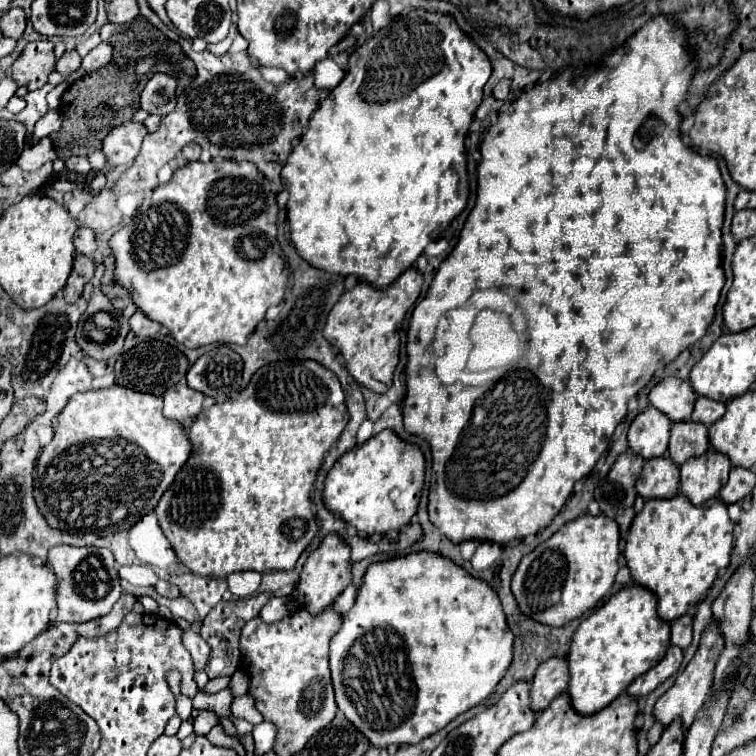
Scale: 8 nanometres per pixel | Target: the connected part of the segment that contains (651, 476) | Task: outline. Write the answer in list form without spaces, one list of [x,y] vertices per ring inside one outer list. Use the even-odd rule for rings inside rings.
[[[669,458],[647,460],[635,488],[645,500],[673,498],[679,494],[679,468]]]

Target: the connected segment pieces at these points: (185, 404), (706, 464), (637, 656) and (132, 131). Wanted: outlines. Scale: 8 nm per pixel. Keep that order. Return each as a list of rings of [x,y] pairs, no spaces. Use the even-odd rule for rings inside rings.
[[[179,382],[179,386],[171,386],[165,394],[165,406],[163,414],[175,422],[183,422],[185,418],[195,418],[201,412],[203,394],[197,390],[191,390],[185,382]]]
[[[709,450],[699,458],[689,458],[681,466],[681,494],[693,504],[701,506],[703,502],[715,498],[725,486],[731,464],[727,456]]]
[[[637,584],[619,590],[587,620],[583,620],[571,638],[571,646],[565,656],[569,664],[567,696],[571,706],[581,716],[599,712],[625,692],[635,678],[651,670],[665,656],[667,648],[669,624],[657,616],[655,596]]]
[[[125,122],[107,134],[107,138],[103,140],[101,152],[105,154],[111,166],[131,164],[137,158],[145,136],[147,136],[147,130],[143,124]]]

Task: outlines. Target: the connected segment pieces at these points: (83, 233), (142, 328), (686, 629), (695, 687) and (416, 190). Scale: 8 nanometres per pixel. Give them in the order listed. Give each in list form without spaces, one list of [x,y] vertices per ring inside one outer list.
[[[79,226],[77,232],[75,232],[75,248],[77,252],[93,258],[93,252],[95,252],[95,234],[91,228],[85,228],[85,226]]]
[[[139,310],[129,318],[129,326],[131,326],[133,334],[137,334],[137,336],[153,336],[153,334],[157,334],[159,328],[161,328],[161,324],[149,320],[149,318],[147,318],[143,312],[139,312]]]
[[[685,614],[671,622],[671,644],[673,646],[679,646],[685,650],[691,644],[691,624],[693,624],[691,614]]]
[[[713,622],[711,628],[707,628],[707,630],[703,632],[701,644],[699,644],[695,656],[691,658],[691,662],[687,664],[687,668],[683,670],[683,674],[675,680],[673,688],[669,688],[669,690],[657,700],[657,704],[655,704],[655,708],[653,708],[653,716],[655,716],[655,720],[657,720],[661,726],[669,726],[669,724],[671,724],[673,720],[677,720],[677,718],[681,720],[681,724],[683,724],[685,730],[691,726],[691,722],[695,720],[695,714],[703,708],[703,704],[705,704],[705,700],[707,700],[707,696],[709,696],[709,692],[711,692],[713,670],[715,670],[715,662],[717,662],[721,650],[723,650],[723,638],[721,638],[721,634],[719,634],[719,630],[717,630],[717,624]]]
[[[415,12],[391,20],[385,28],[381,28],[373,38],[369,38],[361,48],[357,48],[351,58],[345,72],[345,78],[341,84],[331,90],[331,94],[319,104],[317,112],[311,116],[311,122],[307,126],[307,132],[301,136],[299,144],[291,150],[287,158],[287,166],[281,170],[281,180],[285,190],[289,192],[287,200],[287,220],[291,228],[291,242],[295,250],[301,254],[303,260],[313,264],[319,270],[335,272],[339,276],[357,276],[359,280],[369,282],[375,288],[387,288],[403,270],[411,268],[413,262],[423,254],[425,246],[441,236],[441,232],[451,224],[455,216],[461,214],[461,210],[467,204],[469,188],[467,188],[467,170],[465,170],[465,136],[473,122],[473,114],[481,104],[483,86],[491,76],[491,62],[489,58],[459,30],[457,22],[447,14],[429,14],[421,12],[415,16]]]

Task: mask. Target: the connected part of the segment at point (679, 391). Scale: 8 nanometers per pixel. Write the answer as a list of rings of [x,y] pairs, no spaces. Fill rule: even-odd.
[[[665,378],[661,380],[651,392],[649,392],[649,404],[655,406],[657,410],[661,410],[671,422],[685,422],[691,418],[691,412],[693,412],[693,404],[697,400],[697,394],[691,390],[691,384],[685,382],[685,380],[679,380],[679,378]]]

